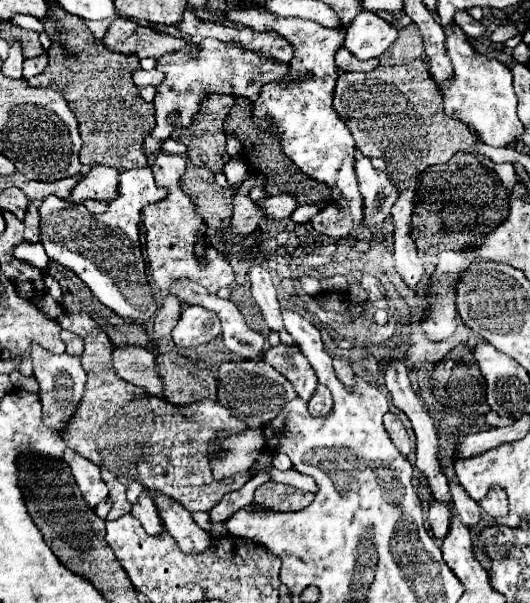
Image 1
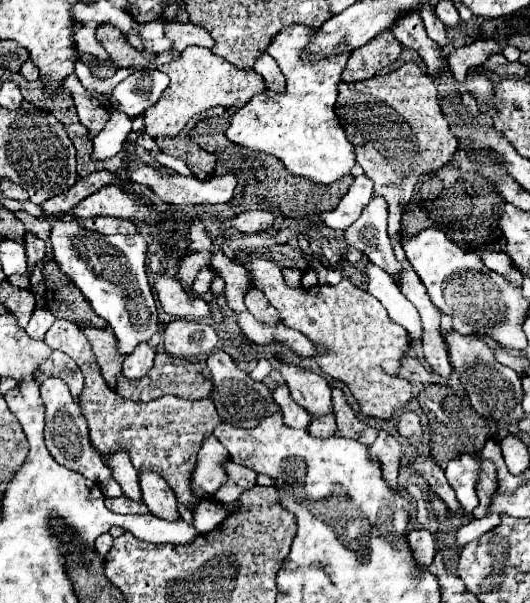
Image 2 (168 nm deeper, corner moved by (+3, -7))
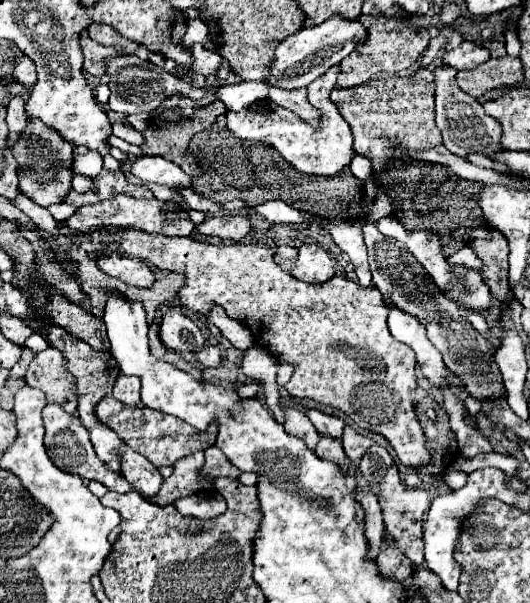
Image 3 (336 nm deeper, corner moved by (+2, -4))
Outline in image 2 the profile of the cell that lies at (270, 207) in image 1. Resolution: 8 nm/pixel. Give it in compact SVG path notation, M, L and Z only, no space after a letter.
M253 208L253 210L241 212L239 216L235 216L233 220L223 224L223 228L229 228L229 226L235 226L237 230L247 232L247 234L257 234L257 232L269 230L273 226L273 214L267 210L261 210L261 208Z

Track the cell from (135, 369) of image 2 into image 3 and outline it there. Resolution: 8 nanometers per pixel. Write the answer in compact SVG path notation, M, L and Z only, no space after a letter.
M120 375L114 385L114 397L126 407L138 407L140 405L140 379Z

